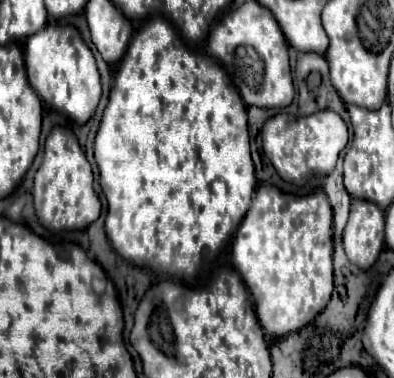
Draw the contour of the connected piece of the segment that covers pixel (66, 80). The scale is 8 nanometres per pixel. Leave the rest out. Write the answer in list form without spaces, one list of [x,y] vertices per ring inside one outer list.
[[[49,24],[45,30],[37,32],[37,36],[29,36],[25,66],[31,88],[51,110],[69,116],[75,124],[85,124],[93,116],[101,100],[101,80],[93,52],[83,42],[77,28],[69,24]]]

